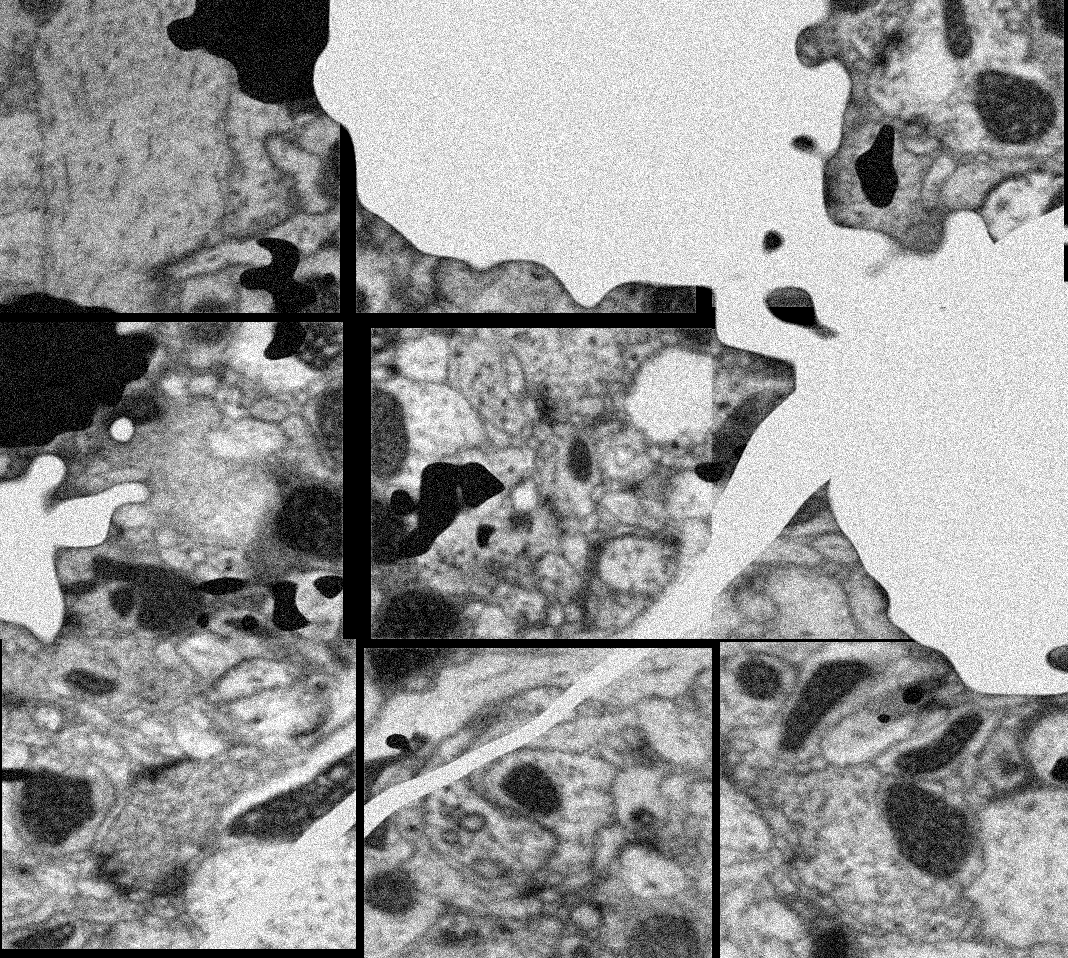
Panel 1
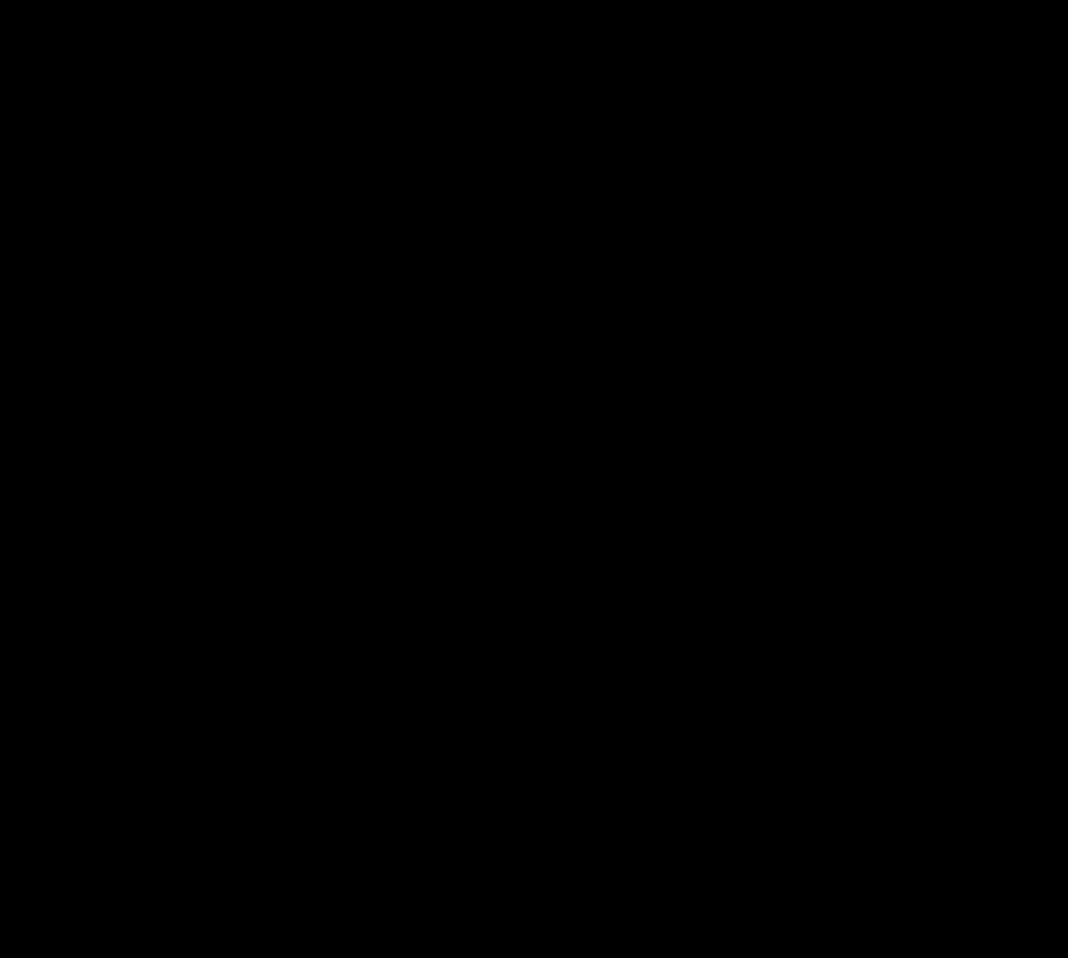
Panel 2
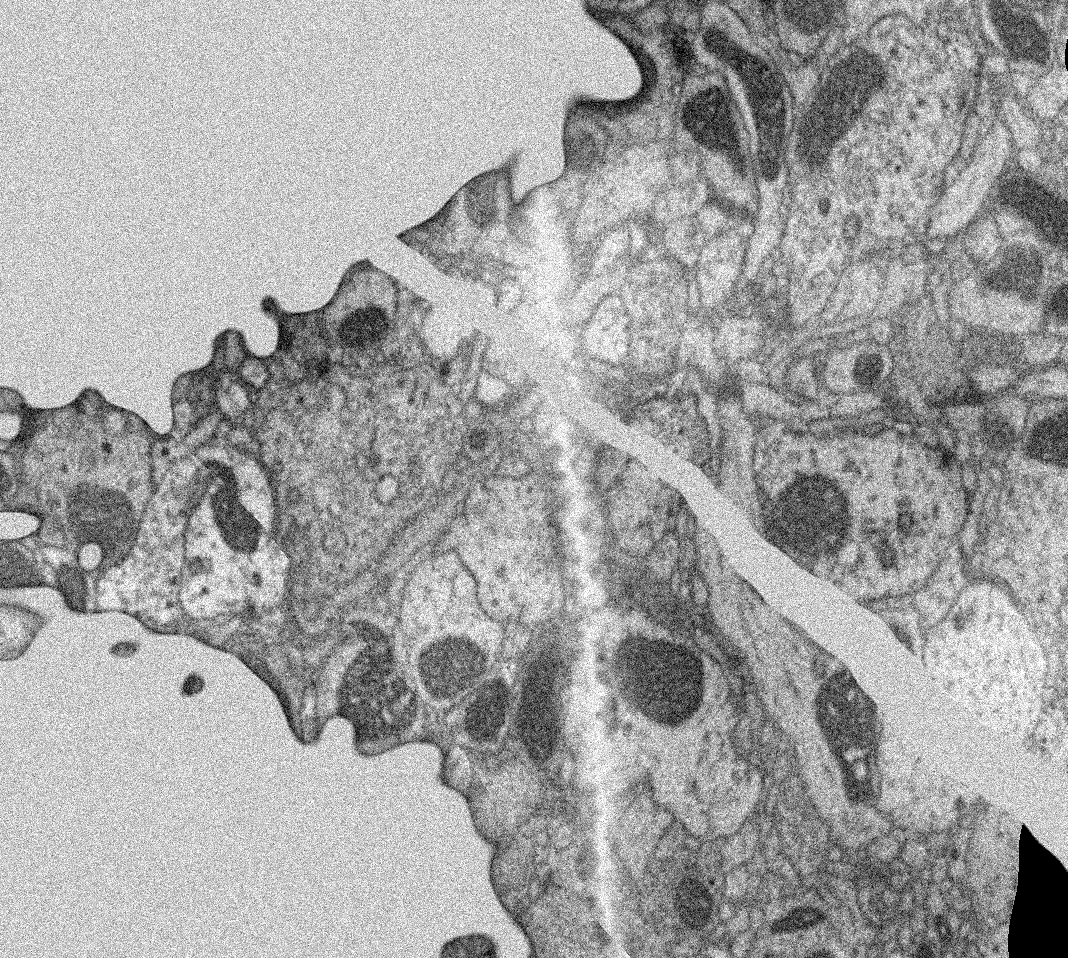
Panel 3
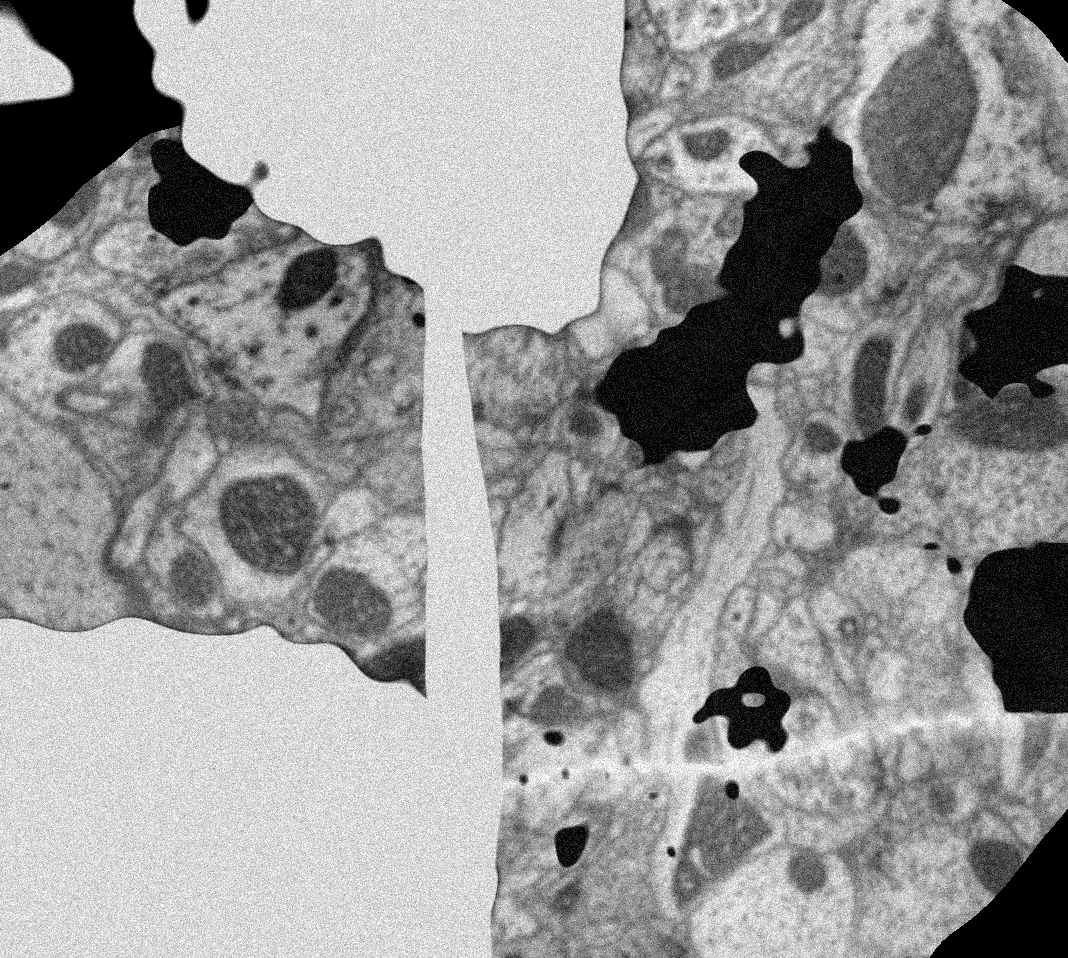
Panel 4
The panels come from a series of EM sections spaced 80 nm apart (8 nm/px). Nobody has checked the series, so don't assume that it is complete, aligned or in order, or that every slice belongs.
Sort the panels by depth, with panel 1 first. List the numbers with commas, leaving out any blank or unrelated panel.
1, 4, 3

